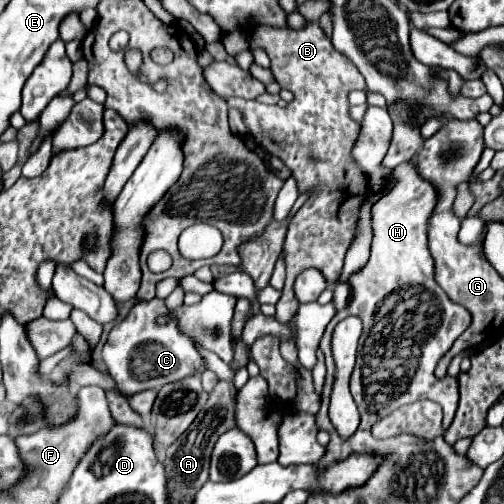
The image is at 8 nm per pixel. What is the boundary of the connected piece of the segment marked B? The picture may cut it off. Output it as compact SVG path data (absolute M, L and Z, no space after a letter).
M307 22L301 30L291 28L253 28L251 46L263 46L271 58L271 72L281 88L289 88L295 98L285 108L265 106L255 100L231 98L229 106L239 108L245 116L249 132L269 154L283 160L291 174L295 174L299 194L309 194L307 202L299 208L289 224L283 258L287 268L283 296L277 302L275 318L279 322L295 316L299 302L293 294L293 282L305 268L317 268L325 280L333 284L344 265L345 252L351 246L357 222L359 222L359 200L367 196L369 184L365 172L357 166L351 150L359 138L361 122L349 116L347 94L351 90L365 90L361 72L337 52L331 40L325 36L317 22Z

